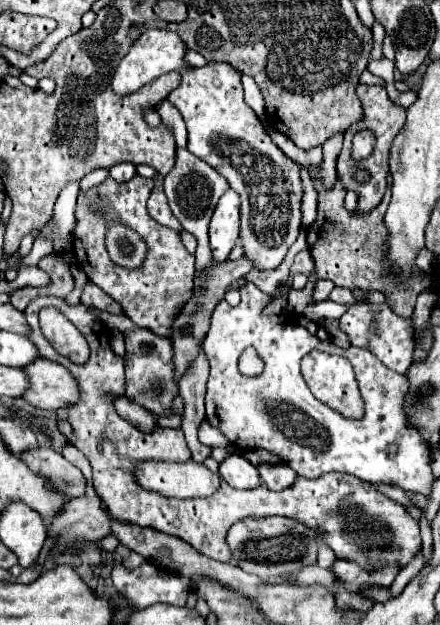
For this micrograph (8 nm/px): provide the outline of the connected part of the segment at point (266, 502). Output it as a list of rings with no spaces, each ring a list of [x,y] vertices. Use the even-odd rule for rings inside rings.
[[[35,297],[25,309],[27,323],[31,325],[29,339],[43,351],[43,357],[53,359],[67,367],[75,379],[79,381],[81,399],[75,407],[57,411],[57,429],[67,439],[67,443],[75,445],[91,463],[93,469],[93,485],[107,509],[115,519],[123,523],[133,523],[139,527],[151,527],[159,533],[175,535],[189,543],[199,553],[215,559],[215,561],[231,561],[231,551],[227,547],[225,535],[229,527],[245,517],[269,517],[283,515],[301,521],[307,527],[313,527],[337,559],[357,561],[365,571],[377,571],[387,565],[397,565],[403,569],[413,561],[413,557],[421,549],[419,521],[413,519],[403,505],[379,493],[371,483],[361,481],[347,473],[327,473],[319,479],[297,477],[295,483],[285,491],[269,491],[267,487],[257,487],[255,491],[235,491],[225,481],[211,495],[203,499],[167,499],[155,491],[145,491],[137,485],[133,477],[133,469],[147,461],[187,461],[191,451],[185,443],[181,429],[163,429],[155,431],[155,435],[143,435],[143,431],[135,431],[125,419],[121,419],[113,407],[113,401],[125,393],[125,363],[123,357],[115,355],[109,345],[109,327],[101,321],[95,321],[89,307],[83,303],[69,305],[61,297]],[[53,305],[67,315],[67,319],[81,331],[91,347],[91,357],[83,365],[75,365],[67,357],[61,357],[41,332],[38,312],[41,307]],[[97,445],[103,449],[99,451]]]

